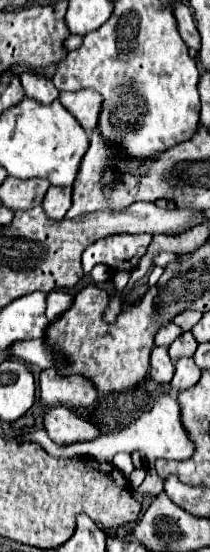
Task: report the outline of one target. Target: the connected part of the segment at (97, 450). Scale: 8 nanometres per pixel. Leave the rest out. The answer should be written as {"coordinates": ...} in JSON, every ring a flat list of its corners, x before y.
{"coordinates":[[160,395,152,407,152,411,146,411,142,413,142,417,138,421,134,421,130,427,122,429,120,433,114,433,114,435,104,435,104,437,98,437,94,441,84,441,84,443,74,443,74,445,68,445,68,447,59,447,48,437,48,434,44,429,37,429,32,432,22,431,17,439,20,441,34,441,40,445,52,456,68,458,70,455,88,455,88,457,94,457,96,461,112,461,112,457,120,451,126,451,126,453,132,453,132,451,142,451,146,457,148,457,148,463,151,467,147,470,147,474,143,483,133,488,133,492,150,493,158,495,163,491,163,480,158,476,154,467,156,459,176,459,176,461,184,461,184,459,190,459,192,453,194,453,194,443,190,441,184,425,182,425,182,419,180,419,180,405,178,401,174,401,170,395]]}

